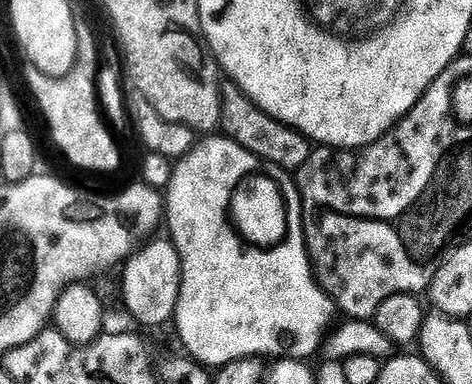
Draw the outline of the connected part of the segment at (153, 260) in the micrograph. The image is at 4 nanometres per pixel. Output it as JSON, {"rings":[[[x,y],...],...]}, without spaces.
{"rings":[[[169,238],[157,239],[135,250],[134,254],[126,260],[124,270],[121,272],[123,273],[122,299],[126,302],[131,317],[146,327],[162,327],[166,322],[169,324],[173,320],[175,309],[178,308],[180,297],[182,266],[178,250],[174,248]]]}

